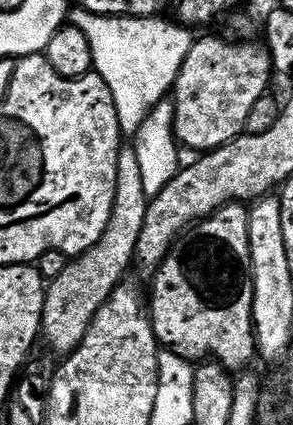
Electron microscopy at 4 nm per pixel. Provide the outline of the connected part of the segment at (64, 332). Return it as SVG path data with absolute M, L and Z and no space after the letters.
M132 144L122 145L117 152L114 202L111 204L110 218L99 240L88 250L70 257L63 272L48 279L45 288L40 333L43 338L45 334L54 355L64 356L75 349L79 340L83 340L83 332L87 332L89 322L103 300L107 300L109 293L126 277L125 269L129 262L131 266L135 258L135 244L139 240L139 228L143 228L146 205L147 197L140 179L135 148Z

